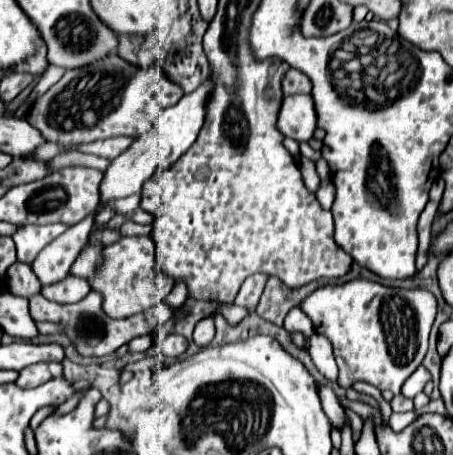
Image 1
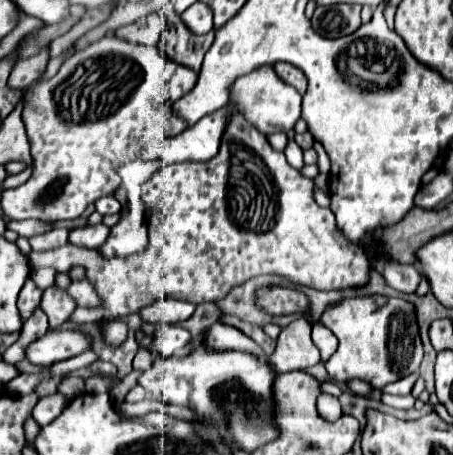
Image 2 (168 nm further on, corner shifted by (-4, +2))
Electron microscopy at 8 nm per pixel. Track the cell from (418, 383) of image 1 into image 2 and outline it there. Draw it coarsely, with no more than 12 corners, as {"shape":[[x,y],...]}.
{"shape":[[409,375],[397,383],[389,383],[381,393],[409,395],[419,375]]}

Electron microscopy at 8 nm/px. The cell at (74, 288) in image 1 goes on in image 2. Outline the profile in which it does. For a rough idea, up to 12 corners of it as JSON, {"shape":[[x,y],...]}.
{"shape":[[63,289],[43,291],[39,307],[57,329],[71,317],[77,305]]}

